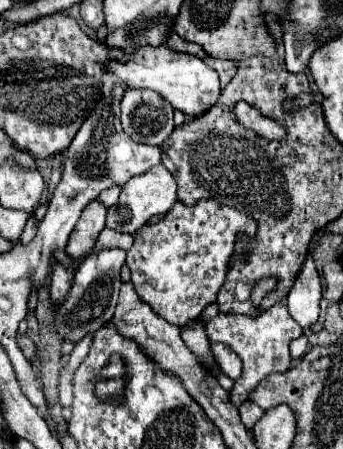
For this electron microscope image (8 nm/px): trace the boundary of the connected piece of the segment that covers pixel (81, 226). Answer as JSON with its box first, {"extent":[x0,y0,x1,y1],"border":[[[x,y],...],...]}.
{"extent":[65,200,107,260],"border":[[[93,200],[91,204],[85,206],[77,226],[73,228],[73,232],[67,240],[65,252],[69,258],[81,260],[95,248],[97,236],[105,228],[105,212],[107,212],[107,208],[103,204],[99,204],[97,200]]]}

